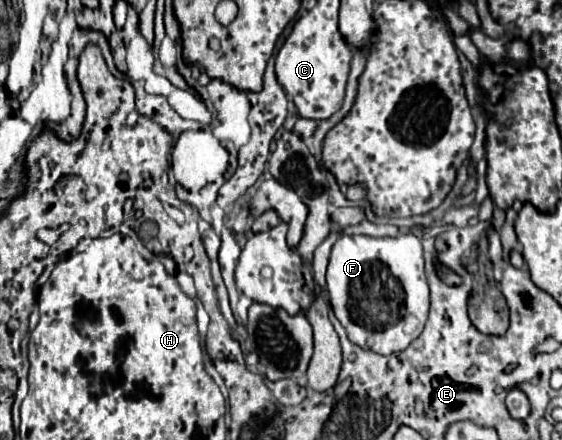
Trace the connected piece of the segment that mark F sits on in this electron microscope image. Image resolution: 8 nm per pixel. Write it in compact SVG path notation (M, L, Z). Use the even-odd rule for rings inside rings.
M410 233L382 239L368 235L342 235L332 247L326 281L338 321L346 329L348 339L362 349L390 355L406 349L422 333L430 309L430 291L418 237Z

